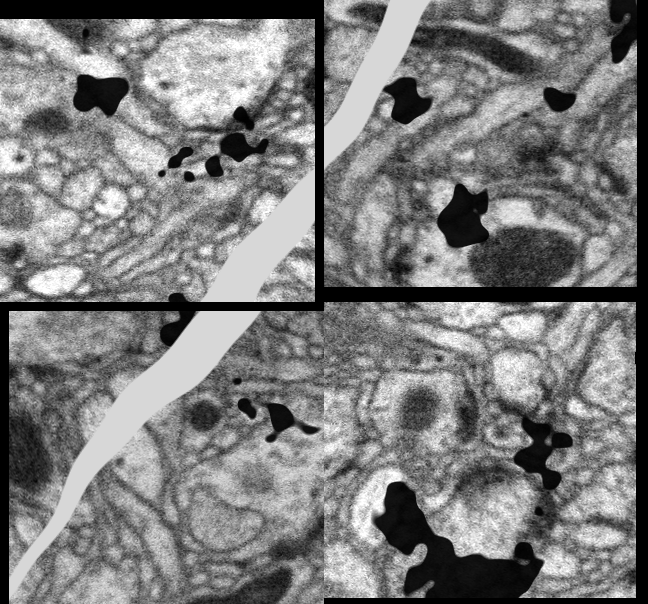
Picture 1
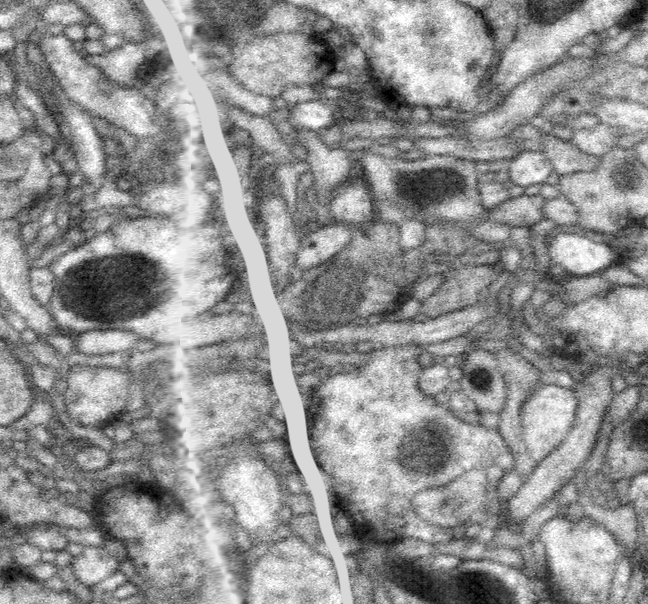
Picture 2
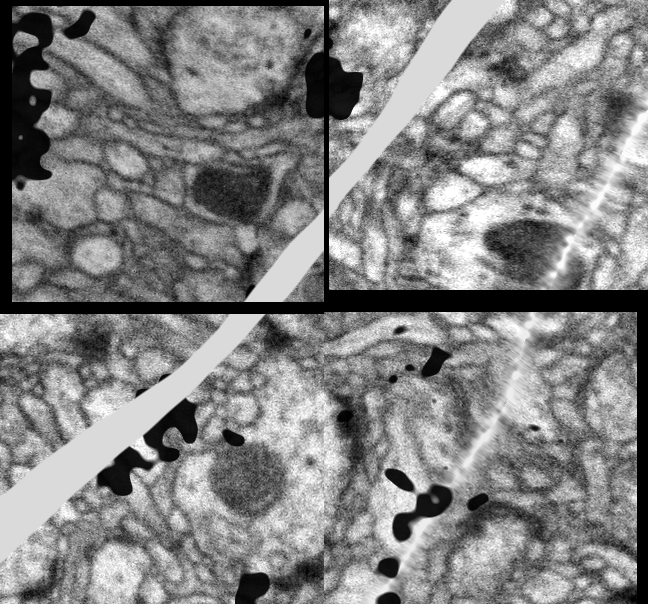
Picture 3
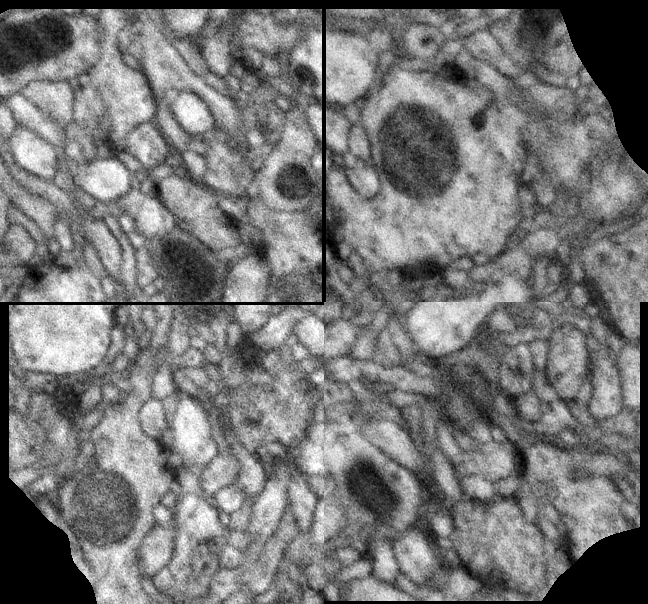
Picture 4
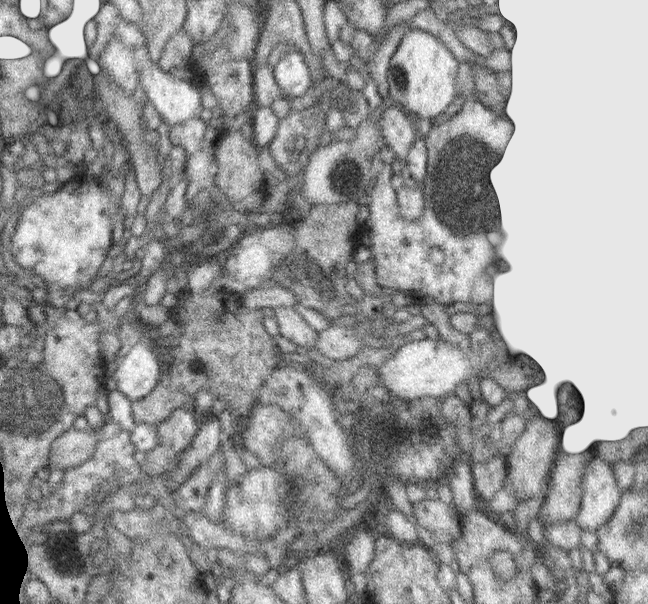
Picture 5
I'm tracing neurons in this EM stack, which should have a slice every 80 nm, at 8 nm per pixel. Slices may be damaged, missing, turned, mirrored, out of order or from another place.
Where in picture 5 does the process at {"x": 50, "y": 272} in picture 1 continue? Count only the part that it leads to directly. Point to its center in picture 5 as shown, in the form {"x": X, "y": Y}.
{"x": 292, "y": 71}

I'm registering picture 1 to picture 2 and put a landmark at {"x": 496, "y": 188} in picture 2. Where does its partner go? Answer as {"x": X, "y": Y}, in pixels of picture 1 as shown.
{"x": 135, "y": 215}

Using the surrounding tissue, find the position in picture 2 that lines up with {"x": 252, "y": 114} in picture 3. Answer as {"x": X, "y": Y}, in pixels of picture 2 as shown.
{"x": 412, "y": 104}

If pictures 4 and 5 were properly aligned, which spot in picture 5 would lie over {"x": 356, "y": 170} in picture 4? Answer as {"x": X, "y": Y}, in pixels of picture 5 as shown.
{"x": 407, "y": 187}

